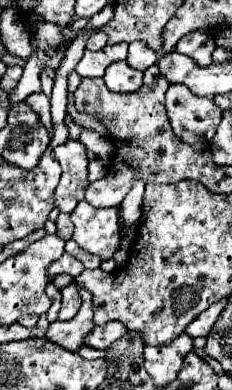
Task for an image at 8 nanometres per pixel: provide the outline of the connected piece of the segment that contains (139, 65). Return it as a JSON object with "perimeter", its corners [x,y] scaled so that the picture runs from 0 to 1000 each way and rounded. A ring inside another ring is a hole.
{"perimeter":[[[578,105],[552,126],[552,167],[595,177],[595,182],[629,182],[647,167],[664,167],[681,156],[681,141],[629,115],[629,110],[603,110],[603,105]]]}

